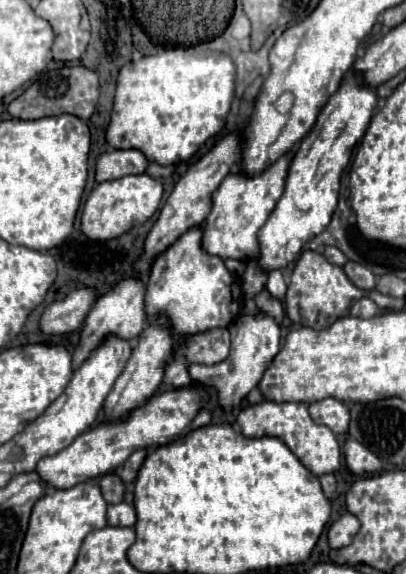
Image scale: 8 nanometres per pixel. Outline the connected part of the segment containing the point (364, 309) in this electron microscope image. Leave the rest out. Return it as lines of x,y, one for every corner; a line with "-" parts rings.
360,298
350,308
350,316
358,316
358,318
372,318
378,312
380,312
380,308
370,298

